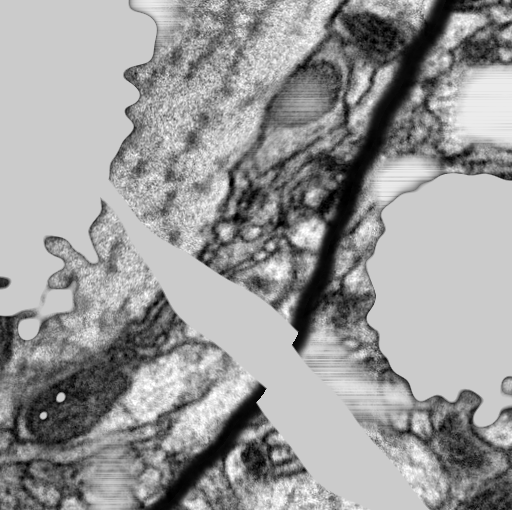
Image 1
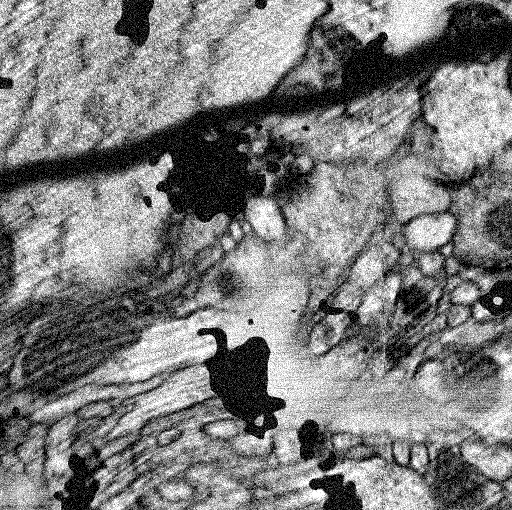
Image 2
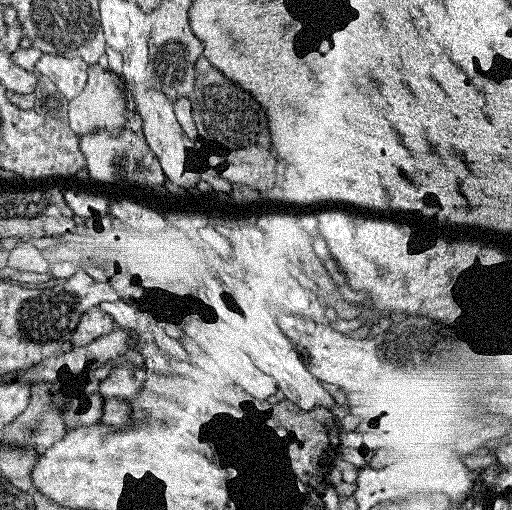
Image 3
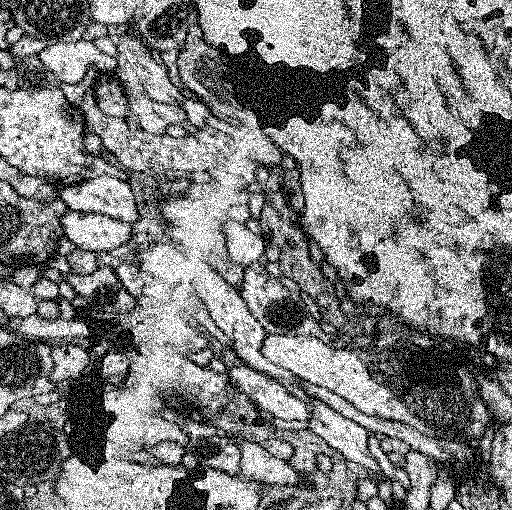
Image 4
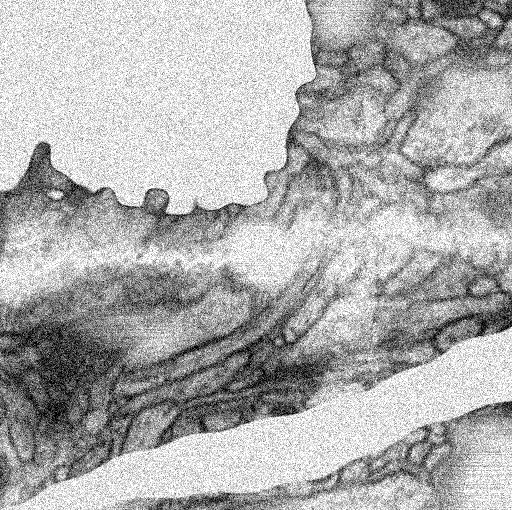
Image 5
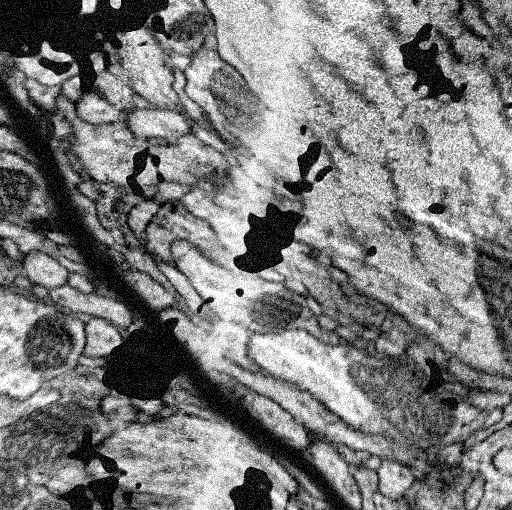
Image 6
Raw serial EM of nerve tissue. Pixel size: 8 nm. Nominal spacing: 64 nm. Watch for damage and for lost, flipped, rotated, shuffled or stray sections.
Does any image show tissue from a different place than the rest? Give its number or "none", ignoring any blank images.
none

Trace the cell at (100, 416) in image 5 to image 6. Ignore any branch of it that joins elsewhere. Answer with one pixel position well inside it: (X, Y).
(393, 481)

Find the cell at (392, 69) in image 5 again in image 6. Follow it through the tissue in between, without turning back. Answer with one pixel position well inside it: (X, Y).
(74, 86)

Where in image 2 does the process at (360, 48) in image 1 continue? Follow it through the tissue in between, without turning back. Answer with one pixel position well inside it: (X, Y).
(349, 41)

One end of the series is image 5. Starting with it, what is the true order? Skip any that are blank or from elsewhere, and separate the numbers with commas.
5, 6, 4, 2, 1, 3

